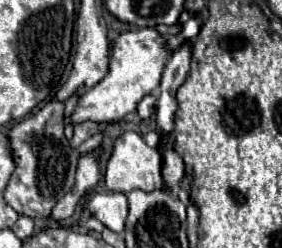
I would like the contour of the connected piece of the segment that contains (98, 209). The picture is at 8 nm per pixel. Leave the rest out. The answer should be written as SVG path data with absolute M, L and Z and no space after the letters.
M119 192L93 194L89 200L89 212L113 232L123 232L127 218L127 198Z

